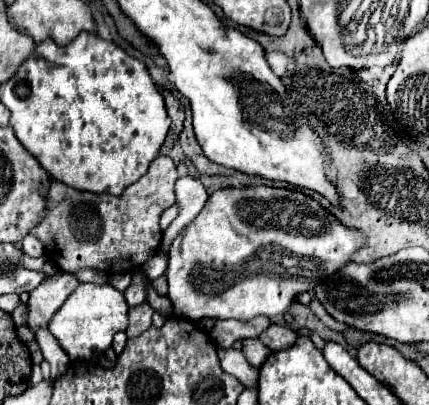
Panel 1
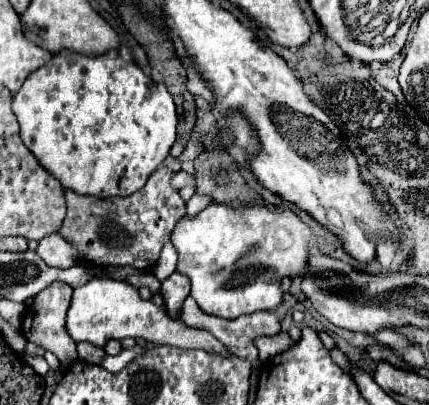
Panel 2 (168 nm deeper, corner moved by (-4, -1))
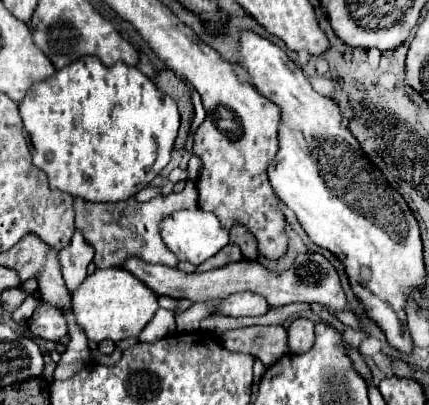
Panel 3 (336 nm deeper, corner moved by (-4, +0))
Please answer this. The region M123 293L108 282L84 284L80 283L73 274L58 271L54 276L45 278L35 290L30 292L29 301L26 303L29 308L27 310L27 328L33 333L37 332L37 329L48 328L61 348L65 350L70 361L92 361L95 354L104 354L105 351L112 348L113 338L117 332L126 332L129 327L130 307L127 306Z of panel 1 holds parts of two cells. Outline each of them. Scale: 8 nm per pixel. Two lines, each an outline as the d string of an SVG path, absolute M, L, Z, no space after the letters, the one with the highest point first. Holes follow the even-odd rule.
M61 271L50 278L45 278L29 294L29 301L26 303L29 308L27 328L33 333L37 332L37 329L48 328L53 315L79 284L76 276Z
M108 282L80 283L53 315L48 327L49 332L65 350L70 361L92 361L95 354L104 354L112 348L113 338L117 332L126 332L129 327L130 307L127 306L123 293Z

